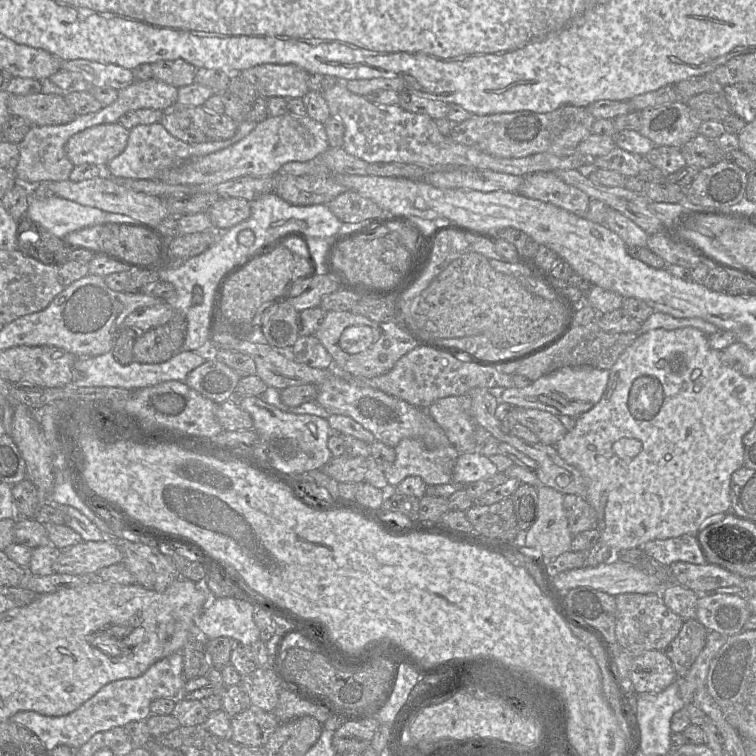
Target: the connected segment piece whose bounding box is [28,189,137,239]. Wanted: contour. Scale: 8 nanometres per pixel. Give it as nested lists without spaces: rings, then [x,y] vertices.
[[[32,189],[28,216],[61,239],[71,232],[90,226],[137,222],[127,215],[81,205],[56,195],[33,197]]]

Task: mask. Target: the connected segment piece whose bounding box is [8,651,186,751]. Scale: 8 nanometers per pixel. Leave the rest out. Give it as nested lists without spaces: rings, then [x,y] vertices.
[[[174,652],[152,664],[141,676],[110,682],[75,711],[63,716],[46,716],[35,711],[21,711],[8,721],[21,725],[34,733],[47,751],[66,745],[77,751],[93,735],[104,733],[115,727],[124,727],[133,721],[146,721],[151,715],[150,704],[159,698],[181,696],[185,684],[183,677],[183,655]]]

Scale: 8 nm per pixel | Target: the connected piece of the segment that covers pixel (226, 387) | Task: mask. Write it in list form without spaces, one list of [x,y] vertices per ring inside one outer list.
[[[209,359],[191,371],[185,382],[216,404],[234,397],[235,388],[241,377],[224,363]]]

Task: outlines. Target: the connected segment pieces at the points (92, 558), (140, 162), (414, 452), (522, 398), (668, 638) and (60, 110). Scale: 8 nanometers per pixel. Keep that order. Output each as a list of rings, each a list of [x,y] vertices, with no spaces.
[[[82,541],[59,551],[53,564],[55,573],[95,574],[98,570],[122,561],[122,553],[111,542]]]
[[[161,123],[138,125],[130,130],[124,152],[105,167],[105,174],[115,179],[158,180],[163,173],[193,158],[193,152],[215,152],[227,148],[231,143],[232,137],[225,141],[183,144],[181,140],[172,136]]]
[[[404,438],[394,449],[396,459],[384,470],[390,486],[396,487],[408,476],[419,476],[427,485],[452,482],[454,467],[460,455],[452,444],[428,447],[420,440]]]
[[[588,365],[563,367],[540,377],[525,388],[505,389],[499,401],[508,403],[512,407],[539,409],[556,416],[578,417],[600,401],[607,387],[609,376],[609,370],[597,369]]]
[[[661,593],[620,594],[616,600],[615,635],[618,645],[632,655],[640,655],[649,650],[664,651],[667,645],[679,634],[684,619],[670,610],[664,603]]]
[[[43,92],[12,96],[9,111],[12,116],[21,116],[33,126],[67,124],[77,117],[63,95]]]

